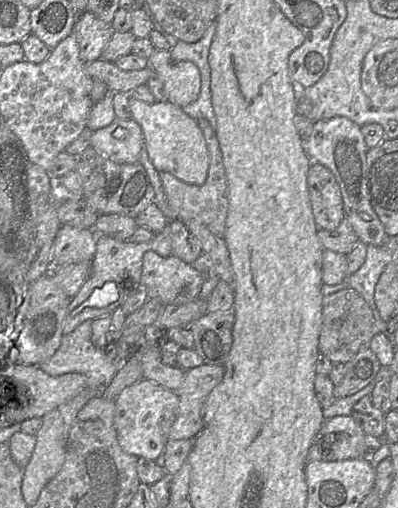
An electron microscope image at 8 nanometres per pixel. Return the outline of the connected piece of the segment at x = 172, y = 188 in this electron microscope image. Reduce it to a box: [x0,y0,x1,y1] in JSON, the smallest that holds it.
[159,119,228,238]

